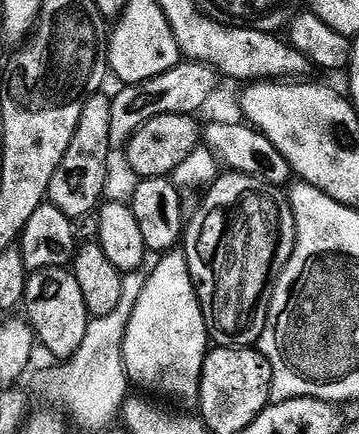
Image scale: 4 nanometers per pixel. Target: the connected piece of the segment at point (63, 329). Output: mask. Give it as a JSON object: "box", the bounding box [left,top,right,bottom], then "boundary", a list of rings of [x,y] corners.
{"box":[24,270,91,360],"boundary":[[[72,270],[32,272],[26,281],[24,309],[27,322],[33,326],[36,342],[40,346],[42,343],[57,359],[72,360],[83,345],[91,320],[87,301],[83,301],[83,289],[79,289],[79,281]]]}

